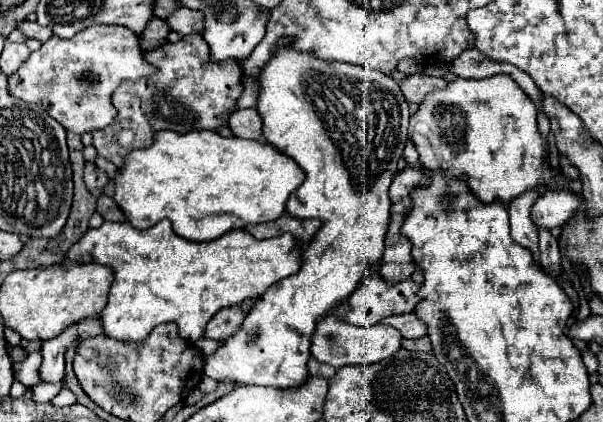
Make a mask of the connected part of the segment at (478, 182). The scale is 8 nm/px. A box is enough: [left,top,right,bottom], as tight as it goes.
[409,73,559,203]

